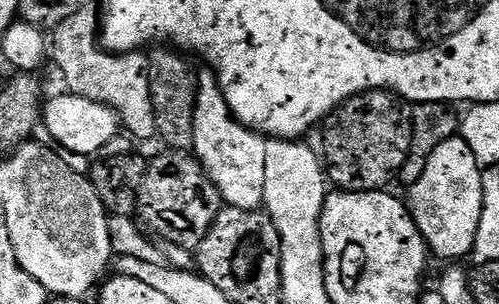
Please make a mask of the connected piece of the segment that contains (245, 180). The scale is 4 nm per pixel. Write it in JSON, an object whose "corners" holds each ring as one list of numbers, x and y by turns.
{"corners":[[211,74,207,77,204,75,199,86,199,98,195,104,193,152,230,207,250,212,264,207,267,140,236,120,216,77]]}

